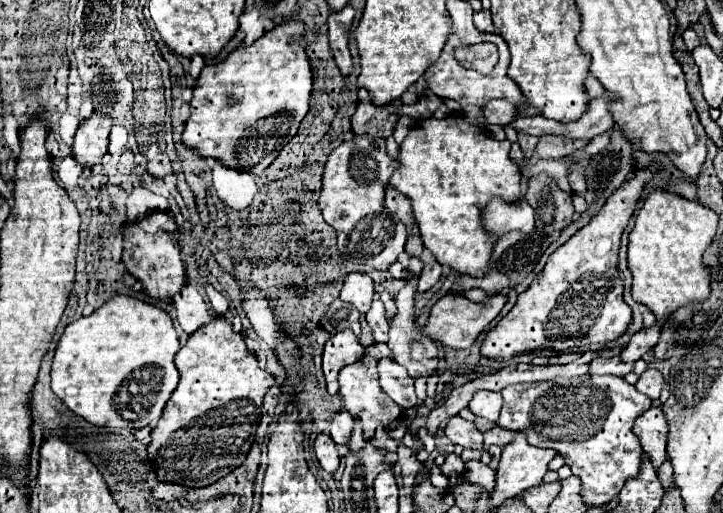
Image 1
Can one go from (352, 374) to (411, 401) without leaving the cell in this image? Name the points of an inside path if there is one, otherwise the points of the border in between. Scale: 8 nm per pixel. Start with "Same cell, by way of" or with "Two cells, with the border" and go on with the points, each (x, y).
Two cells, with the border (377, 361), (379, 381), (383, 391), (399, 407), (403, 407), (405, 410)

